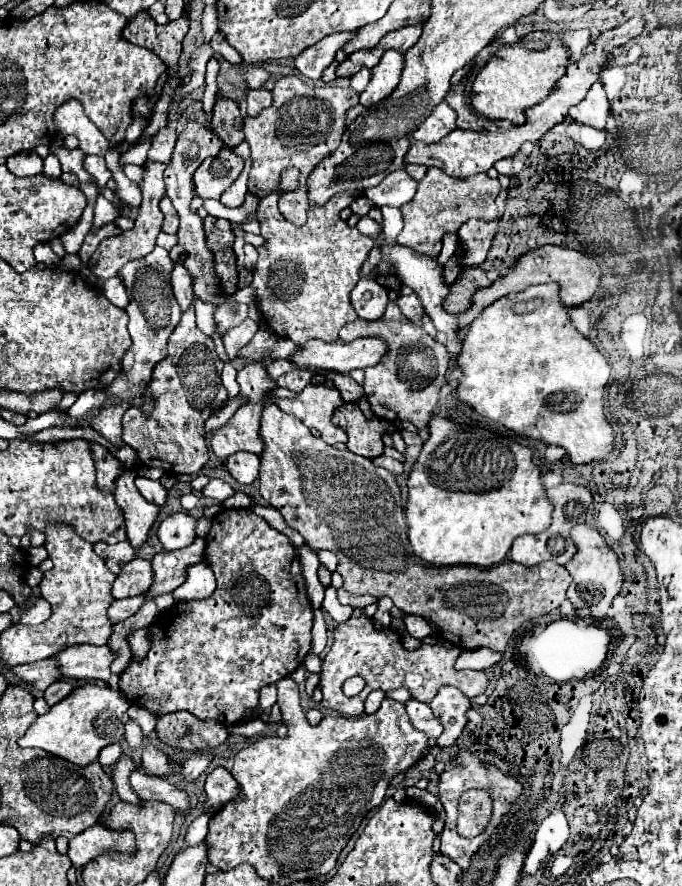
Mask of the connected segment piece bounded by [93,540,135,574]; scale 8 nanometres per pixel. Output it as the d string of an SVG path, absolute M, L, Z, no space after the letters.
M127 540L121 542L121 544L97 542L93 548L101 558L105 558L105 564L113 574L119 574L121 572L121 564L127 564L127 562L131 562L135 558L135 552L133 552L133 548L129 546Z

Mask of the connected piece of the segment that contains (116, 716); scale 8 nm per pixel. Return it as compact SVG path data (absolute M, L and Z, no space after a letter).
M85 684L73 690L65 700L51 706L51 710L37 718L25 736L19 740L21 748L41 748L53 756L59 756L77 766L89 766L97 762L99 752L119 742L123 736L123 726L129 720L127 716L129 704L121 700L119 690L111 690L97 684Z

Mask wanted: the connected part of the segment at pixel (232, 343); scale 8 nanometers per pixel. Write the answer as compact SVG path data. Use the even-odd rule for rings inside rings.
M247 318L241 326L231 328L231 330L223 336L223 344L225 344L227 356L229 356L229 358L235 358L237 352L255 336L257 330L259 330L259 324L253 322L251 318Z

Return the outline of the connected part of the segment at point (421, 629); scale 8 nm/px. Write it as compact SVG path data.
M407 614L405 618L403 618L403 622L405 622L405 628L407 628L407 632L413 636L413 638L419 638L419 640L423 640L425 636L429 636L433 630L431 630L431 626L421 618L421 616L413 616L413 614Z

